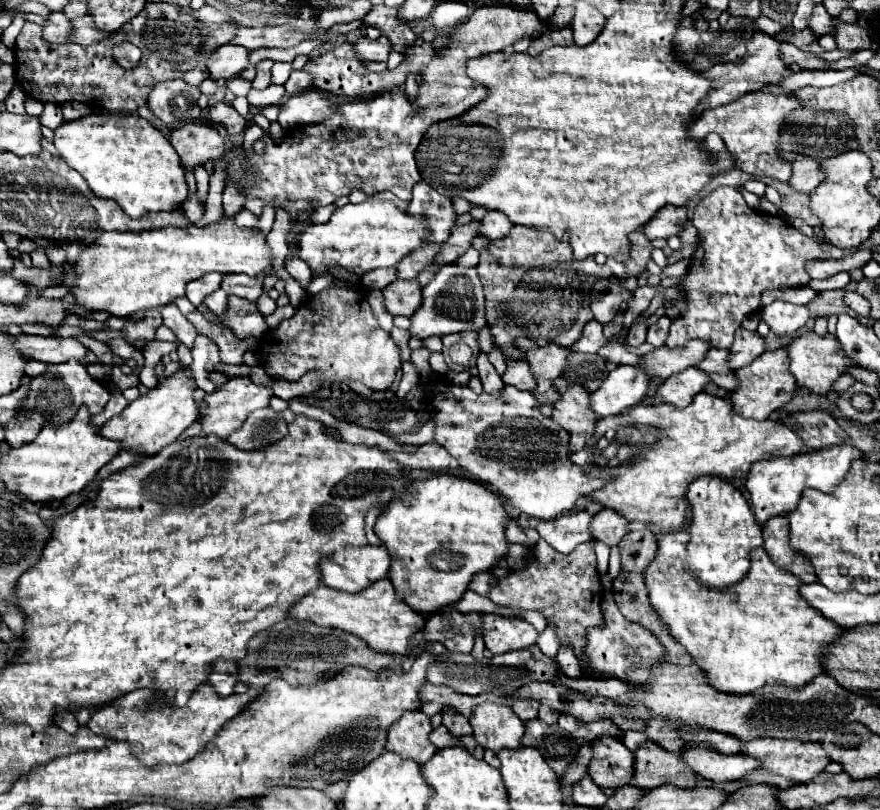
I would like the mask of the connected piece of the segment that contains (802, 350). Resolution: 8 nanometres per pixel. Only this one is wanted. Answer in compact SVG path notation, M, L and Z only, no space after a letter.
M809 332L809 334L803 334L799 338L795 338L789 346L787 346L787 352L789 352L789 360L791 360L791 374L795 376L795 380L809 388L811 392L815 394L827 394L831 392L833 384L837 382L839 376L847 374L853 366L857 366L849 356L847 352L843 350L841 342L837 340L837 336L833 334L827 334L827 336L819 336L815 332Z

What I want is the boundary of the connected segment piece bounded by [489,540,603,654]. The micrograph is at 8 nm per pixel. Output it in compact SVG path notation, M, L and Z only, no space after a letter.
M539 540L525 558L527 566L523 570L511 572L505 580L499 580L497 586L489 592L489 598L499 606L511 606L513 610L539 610L545 614L547 622L557 626L559 642L567 642L573 646L577 654L577 646L585 642L587 626L601 626L601 584L597 558L593 550L593 542L579 544L573 552L561 554L551 548L545 540Z

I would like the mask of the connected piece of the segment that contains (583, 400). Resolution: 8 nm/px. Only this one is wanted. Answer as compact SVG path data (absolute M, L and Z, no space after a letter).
M563 377L555 379L553 383L563 398L555 404L551 416L559 422L559 426L569 430L571 452L583 450L585 444L593 438L597 420L601 418L591 410L591 392L585 386L569 382Z

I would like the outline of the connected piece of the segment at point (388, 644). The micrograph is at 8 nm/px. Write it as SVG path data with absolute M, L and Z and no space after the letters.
M387 578L371 584L359 594L349 594L349 592L335 590L329 586L319 586L317 590L301 598L293 606L293 612L289 612L289 616L299 618L299 620L313 620L319 626L329 626L329 628L333 626L333 628L347 630L363 638L365 642L369 642L373 650L395 652L395 654L405 654L413 636L417 632L423 632L425 628L425 618L413 608L409 608L403 600L397 598L397 592L391 580Z

